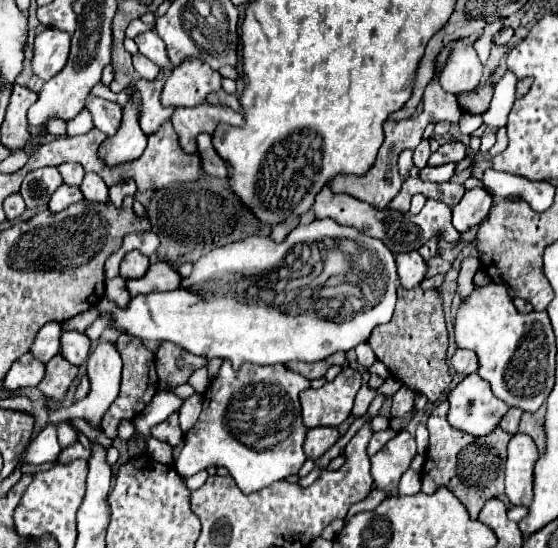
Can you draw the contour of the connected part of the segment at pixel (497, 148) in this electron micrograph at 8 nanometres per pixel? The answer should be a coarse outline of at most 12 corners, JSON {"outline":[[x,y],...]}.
{"outline":[[506,127],[496,132],[496,143],[489,150],[491,158],[503,152],[508,145]]}

